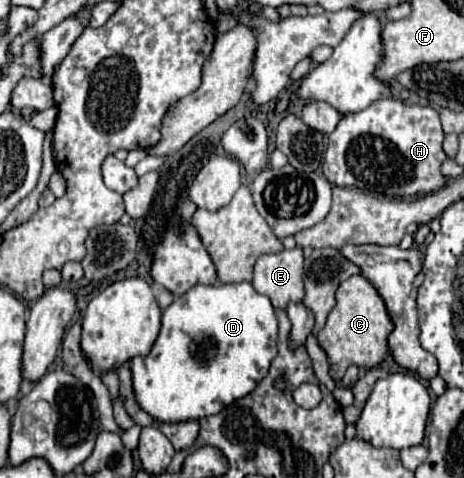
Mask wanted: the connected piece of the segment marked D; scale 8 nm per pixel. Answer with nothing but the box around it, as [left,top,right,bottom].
[132,282,278,422]

